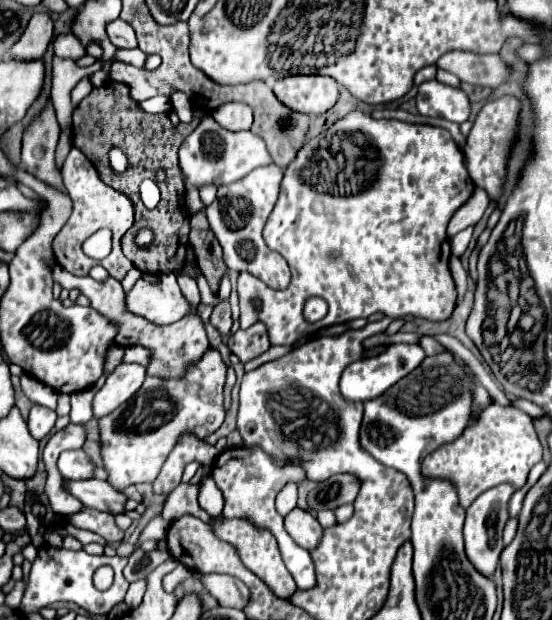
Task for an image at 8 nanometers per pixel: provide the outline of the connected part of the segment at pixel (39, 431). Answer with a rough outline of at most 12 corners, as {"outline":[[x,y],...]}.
{"outline":[[32,406],[28,430],[42,440],[56,422],[54,410]]}

